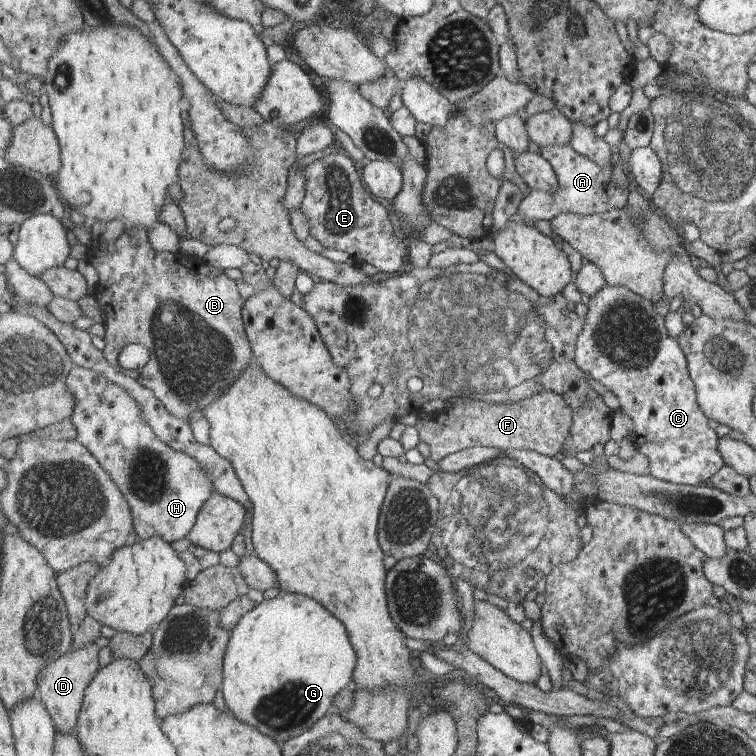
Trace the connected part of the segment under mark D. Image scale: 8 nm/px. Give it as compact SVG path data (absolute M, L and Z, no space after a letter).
M95 643L86 644L79 650L71 648L57 657L57 660L47 663L41 670L38 695L48 706L57 732L68 733L77 730L87 687L99 670L99 648Z

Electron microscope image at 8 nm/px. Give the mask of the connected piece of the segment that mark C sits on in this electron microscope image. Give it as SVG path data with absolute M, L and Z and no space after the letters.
M605 285L596 295L593 295L589 301L588 312L584 319L584 330L578 339L577 343L577 364L580 365L581 370L591 374L591 377L603 385L607 390L611 391L620 402L620 409L633 420L633 434L628 438L633 440L637 450L645 453L650 460L650 472L657 478L675 483L678 485L695 486L707 484L708 480L716 474L717 471L723 467L723 457L718 450L715 450L715 432L707 426L707 418L703 416L703 411L696 401L696 390L693 390L694 381L688 373L687 357L682 352L677 340L669 336L668 328L666 327L666 319L659 315L655 310L655 305L649 299L637 295L628 286L611 286Z

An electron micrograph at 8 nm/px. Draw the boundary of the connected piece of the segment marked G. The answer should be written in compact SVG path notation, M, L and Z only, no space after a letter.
M280 592L274 598L261 601L232 630L224 658L222 696L227 708L241 720L253 724L285 747L332 712L336 696L354 680L357 663L356 649L341 619L307 595Z

